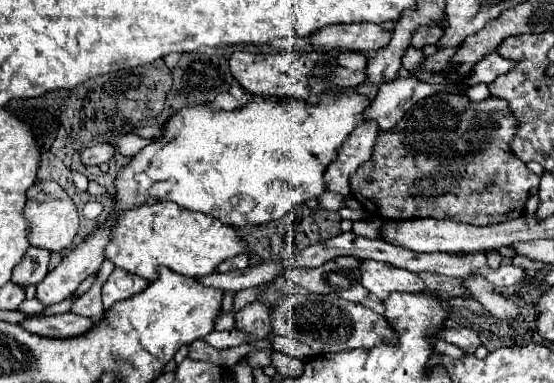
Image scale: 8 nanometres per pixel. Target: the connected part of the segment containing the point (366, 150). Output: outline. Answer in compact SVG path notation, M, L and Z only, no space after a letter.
M364 120L362 124L356 126L350 138L342 144L336 160L326 170L324 180L328 184L328 190L338 192L342 196L350 194L350 188L348 188L350 174L372 156L372 148L376 144L378 134L380 134L380 128L376 122Z

